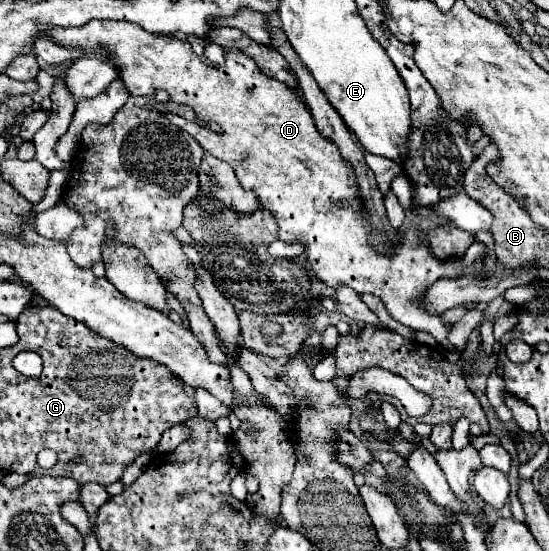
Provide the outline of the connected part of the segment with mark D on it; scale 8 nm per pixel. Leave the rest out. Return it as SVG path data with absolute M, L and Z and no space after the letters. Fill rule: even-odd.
M93 20L81 28L53 28L49 32L49 38L61 44L63 48L81 48L81 50L105 50L109 54L109 60L117 64L117 70L121 70L121 80L129 88L129 94L133 96L153 96L157 90L165 90L169 94L169 102L185 104L193 108L197 120L185 120L183 116L175 112L165 112L165 116L179 126L181 130L189 132L199 146L219 158L225 160L237 174L241 186L245 190L251 190L257 194L261 206L269 210L277 222L279 228L279 240L283 242L303 242L305 246L305 258L311 268L311 272L321 278L327 286L337 288L341 284L351 286L357 294L375 294L383 300L385 308L389 314L401 322L411 326L417 332L427 332L431 334L445 350L453 352L457 350L449 340L447 334L451 330L451 324L443 322L441 314L431 314L423 308L423 296L425 290L433 286L439 278L457 278L463 274L463 268L473 264L481 254L485 254L485 244L473 242L471 248L455 258L455 260L439 260L433 256L429 246L421 244L411 244L419 238L417 228L407 228L399 230L399 244L393 246L391 254L381 254L369 244L369 236L373 234L371 224L367 222L365 206L359 194L359 184L357 184L357 174L353 172L353 166L343 160L339 154L339 148L333 140L321 136L317 132L317 126L313 124L313 116L307 108L307 104L301 100L299 92L295 88L289 88L285 82L273 80L265 76L253 58L249 58L245 52L239 48L229 48L227 56L229 62L225 66L207 66L199 62L199 58L193 54L191 44L185 40L177 40L173 36L163 36L163 34L151 34L137 24L131 22L105 22L105 20ZM201 122L215 122L221 126L221 132L209 130L201 126Z

